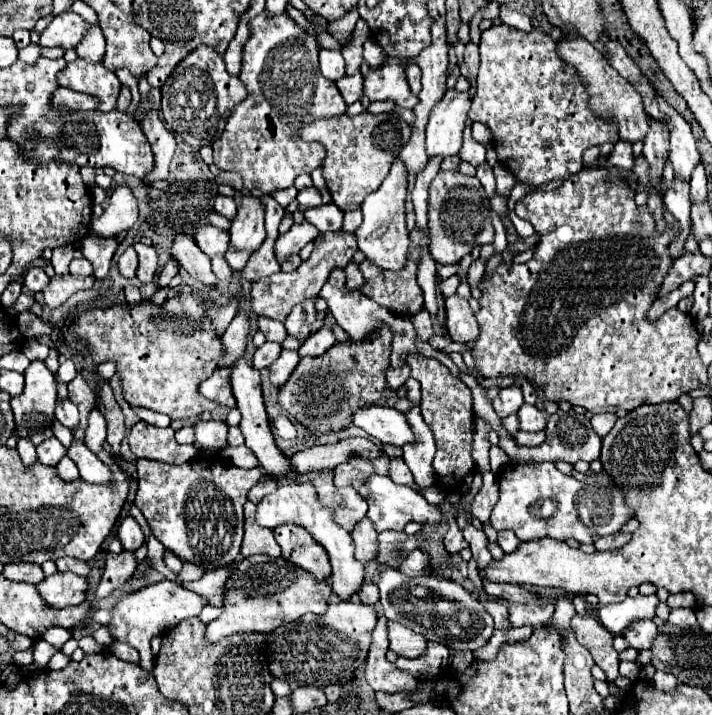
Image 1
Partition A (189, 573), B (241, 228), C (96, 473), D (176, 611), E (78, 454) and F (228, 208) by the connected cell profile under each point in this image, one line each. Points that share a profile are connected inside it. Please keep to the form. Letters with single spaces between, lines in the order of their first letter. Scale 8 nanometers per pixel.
A
B
C E
D
F

